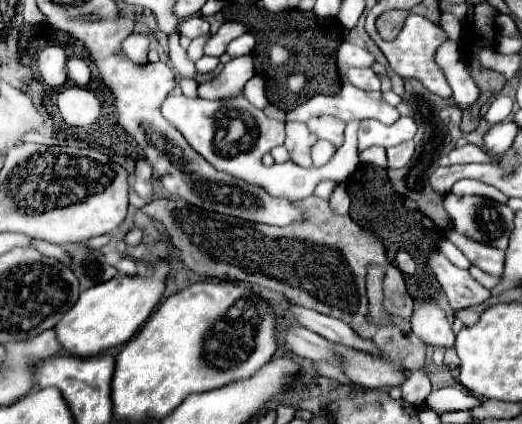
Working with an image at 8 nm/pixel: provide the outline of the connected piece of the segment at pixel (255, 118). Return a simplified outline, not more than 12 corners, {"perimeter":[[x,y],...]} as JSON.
{"perimeter":[[170,94],[162,116],[198,154],[272,196],[304,200],[330,166],[262,164],[284,124],[244,98]]}

